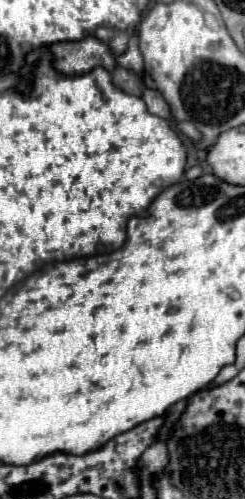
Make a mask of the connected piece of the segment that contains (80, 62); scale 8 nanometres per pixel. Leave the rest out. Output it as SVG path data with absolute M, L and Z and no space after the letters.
M87 36L77 42L59 42L51 46L55 56L55 68L65 74L85 74L95 66L103 66L105 70L115 68L115 56L107 44L95 40L95 36Z

